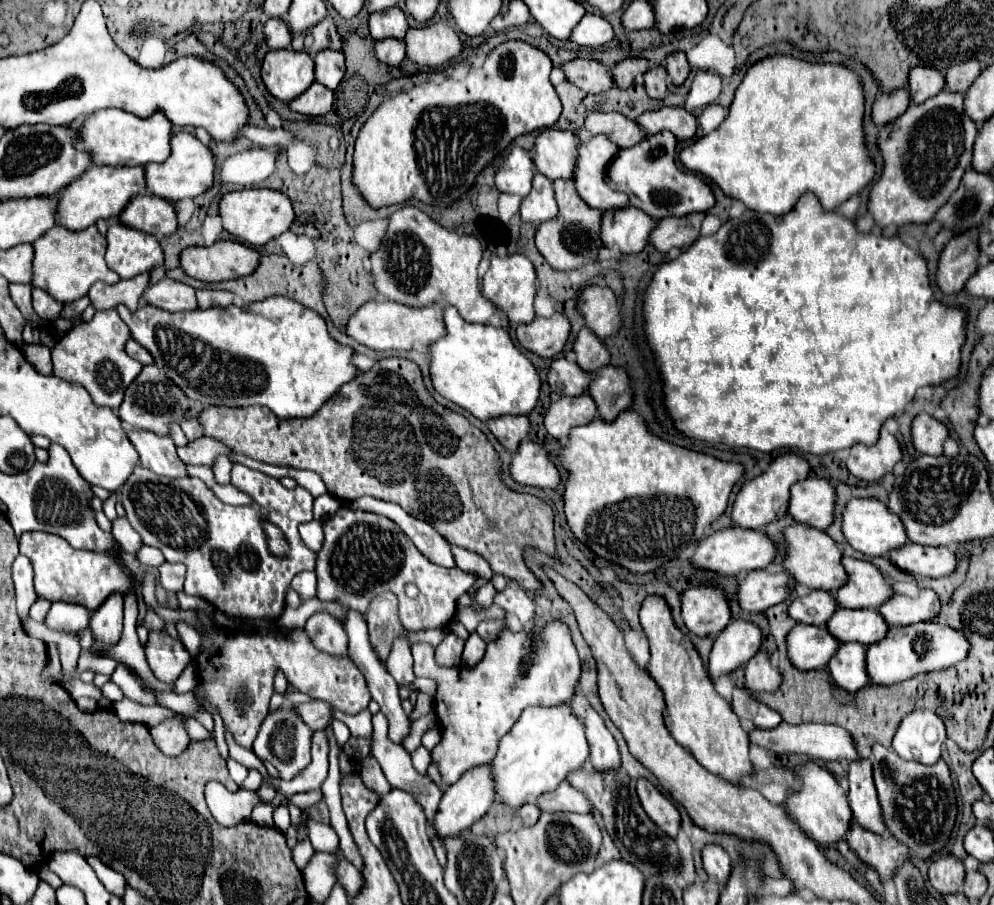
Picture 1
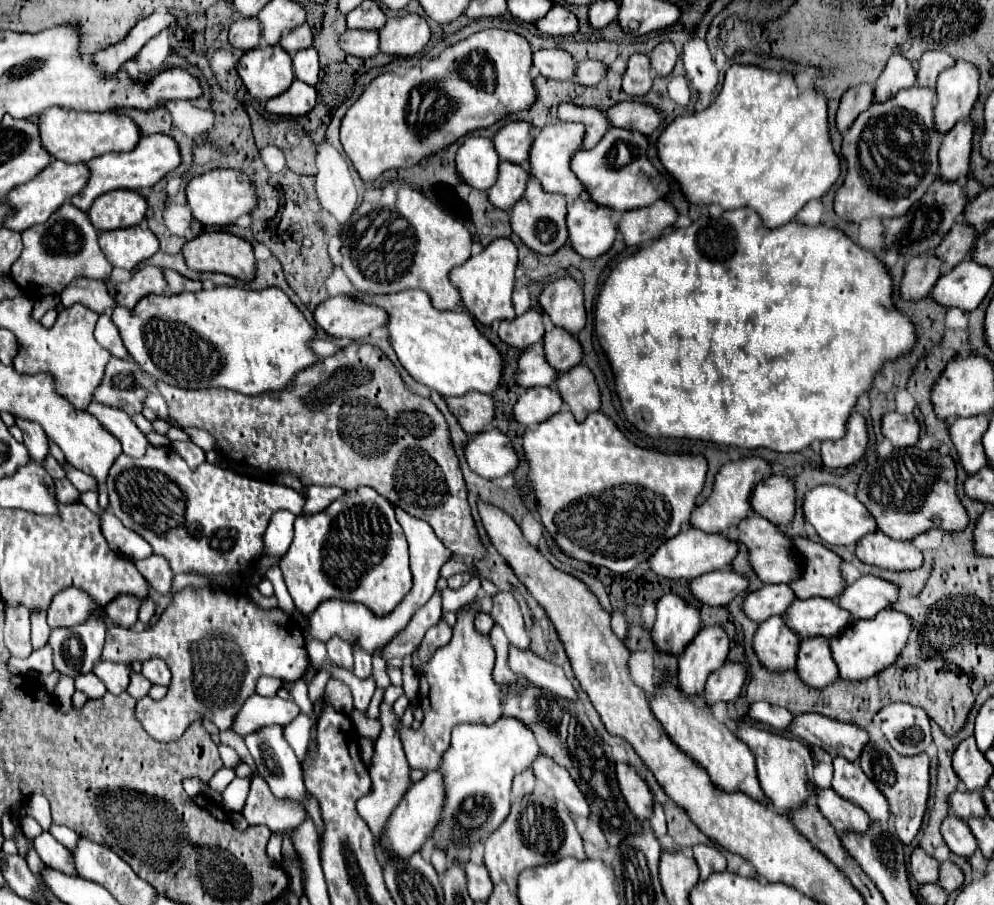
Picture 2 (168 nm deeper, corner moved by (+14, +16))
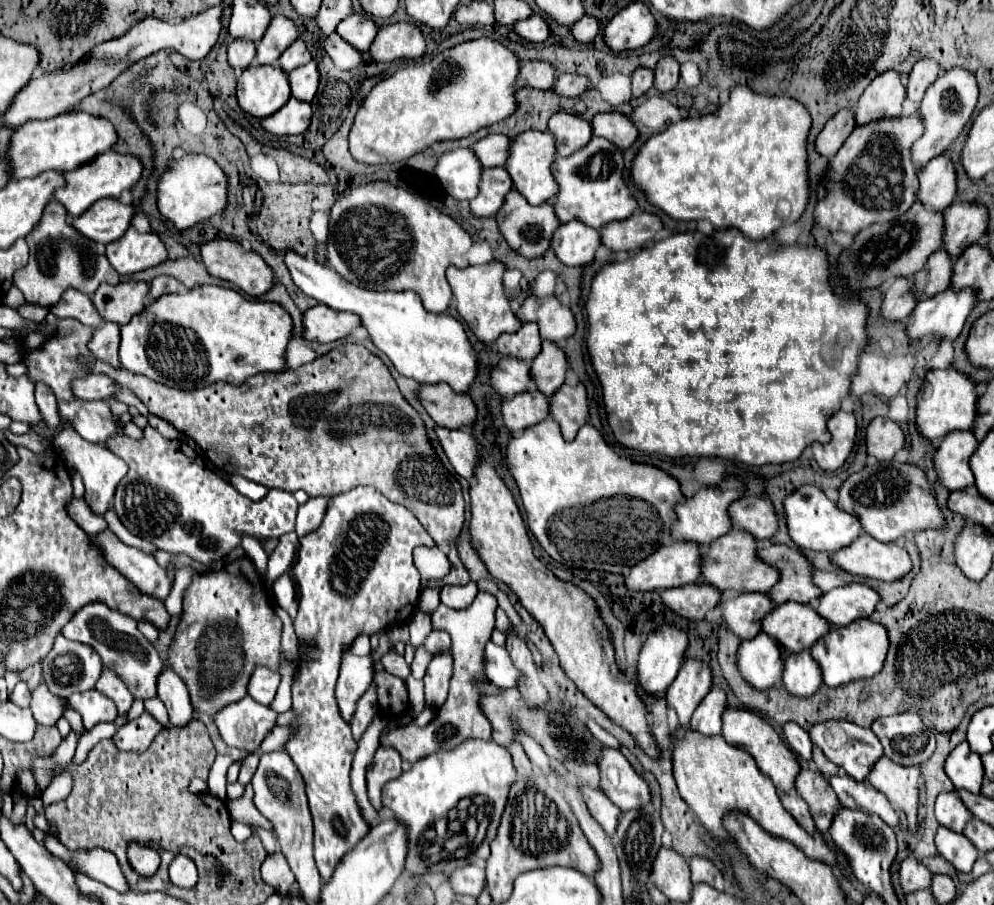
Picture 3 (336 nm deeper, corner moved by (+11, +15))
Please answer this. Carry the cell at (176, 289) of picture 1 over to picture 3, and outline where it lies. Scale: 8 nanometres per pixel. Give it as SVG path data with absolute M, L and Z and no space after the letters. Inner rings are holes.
M127 281L119 285L99 285L93 295L93 303L101 313L103 321L115 321L125 325L133 315L141 313L145 307L145 297L149 295L149 283Z

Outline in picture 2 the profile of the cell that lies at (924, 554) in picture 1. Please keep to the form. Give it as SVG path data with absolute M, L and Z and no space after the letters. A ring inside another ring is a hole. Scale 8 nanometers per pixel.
M872 532L858 540L856 558L864 564L894 572L914 570L922 566L922 552L910 540L892 540L882 532Z

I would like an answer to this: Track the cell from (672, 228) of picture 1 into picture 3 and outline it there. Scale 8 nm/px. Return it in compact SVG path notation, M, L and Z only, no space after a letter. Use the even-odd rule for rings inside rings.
M639 211L623 221L613 221L601 229L601 241L613 251L637 251L663 229L655 213Z

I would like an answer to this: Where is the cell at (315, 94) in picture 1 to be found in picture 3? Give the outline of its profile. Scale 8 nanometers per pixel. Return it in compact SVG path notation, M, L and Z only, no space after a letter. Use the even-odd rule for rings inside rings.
M291 97L277 113L263 117L261 125L273 135L297 135L311 123L311 105L307 101Z

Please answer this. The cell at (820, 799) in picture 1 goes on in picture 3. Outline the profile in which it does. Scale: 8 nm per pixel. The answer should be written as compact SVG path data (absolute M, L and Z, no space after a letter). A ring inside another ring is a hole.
M727 709L723 713L723 737L729 745L747 749L755 757L759 771L775 783L779 793L791 793L795 789L795 779L801 771L799 759L789 749L789 745L785 745L785 741L775 733L775 729L767 725L759 715L751 713L749 709Z

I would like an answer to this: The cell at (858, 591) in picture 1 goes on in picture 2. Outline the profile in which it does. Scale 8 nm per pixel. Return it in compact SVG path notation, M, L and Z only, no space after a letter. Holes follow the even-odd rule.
M800 536L792 540L792 548L802 564L802 576L788 584L796 598L838 598L846 586L840 576L842 560L826 546Z

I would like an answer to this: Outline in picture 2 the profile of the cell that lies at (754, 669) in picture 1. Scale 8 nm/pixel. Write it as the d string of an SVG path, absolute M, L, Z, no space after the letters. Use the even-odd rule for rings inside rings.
M726 662L718 672L710 674L704 688L704 702L712 708L718 702L732 702L740 696L746 680L744 662Z

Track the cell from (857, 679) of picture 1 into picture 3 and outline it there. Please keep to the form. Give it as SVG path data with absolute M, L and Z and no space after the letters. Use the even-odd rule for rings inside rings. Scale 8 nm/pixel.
M809 649L801 653L789 653L785 657L783 687L797 697L811 697L823 685L823 671Z

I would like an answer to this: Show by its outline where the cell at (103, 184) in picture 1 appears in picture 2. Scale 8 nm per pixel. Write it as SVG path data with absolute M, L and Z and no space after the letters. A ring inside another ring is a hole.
M52 160L34 180L20 184L18 188L12 188L2 198L2 202L10 206L10 210L14 212L4 220L4 228L14 232L24 232L34 224L44 224L52 212L56 212L66 200L70 200L74 194L78 194L86 186L88 178L90 178L90 170L86 164L66 164L60 160Z

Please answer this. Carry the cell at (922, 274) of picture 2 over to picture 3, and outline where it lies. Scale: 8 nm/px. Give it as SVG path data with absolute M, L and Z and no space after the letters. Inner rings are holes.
M897 277L895 283L887 289L883 299L883 317L891 321L905 319L917 305L917 297L913 293L913 279Z

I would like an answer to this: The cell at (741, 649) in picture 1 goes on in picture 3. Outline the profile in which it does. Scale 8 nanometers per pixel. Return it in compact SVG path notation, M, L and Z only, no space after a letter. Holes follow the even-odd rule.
M685 659L679 675L667 689L667 703L671 703L679 715L679 725L687 727L695 707L713 685L713 673L701 659Z

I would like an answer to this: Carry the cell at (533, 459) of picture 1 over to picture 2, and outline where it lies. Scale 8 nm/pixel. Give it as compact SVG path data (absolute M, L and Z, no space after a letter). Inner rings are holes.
M488 428L472 436L464 446L468 468L482 478L498 478L514 472L518 456L510 440L496 428Z

